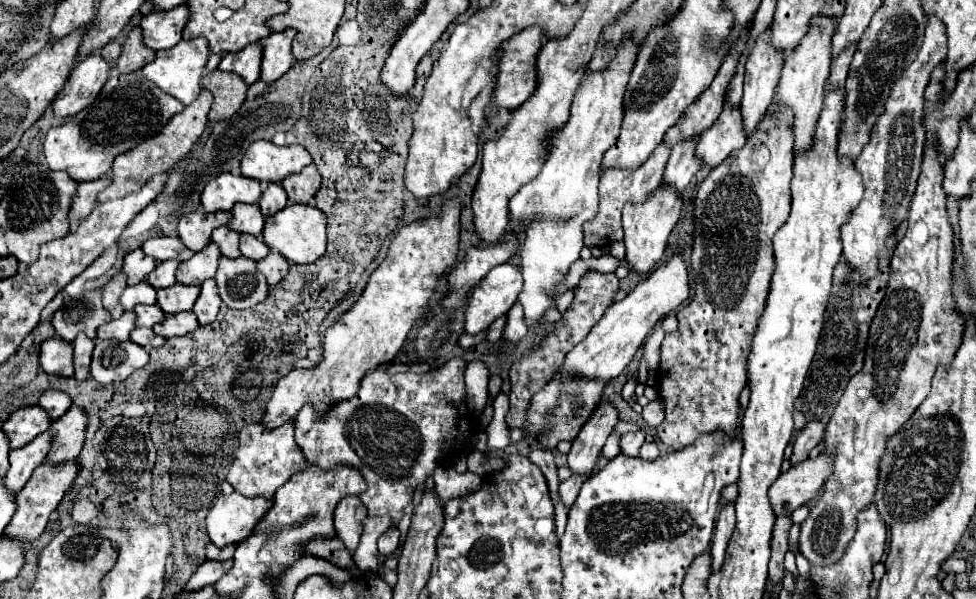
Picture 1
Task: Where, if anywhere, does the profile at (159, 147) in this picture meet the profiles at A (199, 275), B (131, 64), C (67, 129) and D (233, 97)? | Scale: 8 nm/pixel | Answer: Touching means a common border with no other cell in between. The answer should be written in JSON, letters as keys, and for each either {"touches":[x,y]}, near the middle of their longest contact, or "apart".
{"A":"apart","B":"apart","C":{"touches":[146,139]},"D":{"touches":[212,101]}}

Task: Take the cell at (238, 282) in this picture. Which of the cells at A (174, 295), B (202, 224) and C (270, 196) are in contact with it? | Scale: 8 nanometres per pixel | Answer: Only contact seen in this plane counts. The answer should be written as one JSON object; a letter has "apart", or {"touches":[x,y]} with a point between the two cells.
{"A":"apart","B":"apart","C":"apart"}

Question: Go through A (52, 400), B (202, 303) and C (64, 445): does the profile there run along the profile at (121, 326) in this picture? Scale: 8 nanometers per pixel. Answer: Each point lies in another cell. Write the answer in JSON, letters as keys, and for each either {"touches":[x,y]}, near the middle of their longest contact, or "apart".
{"A":"apart","B":"apart","C":"apart"}

